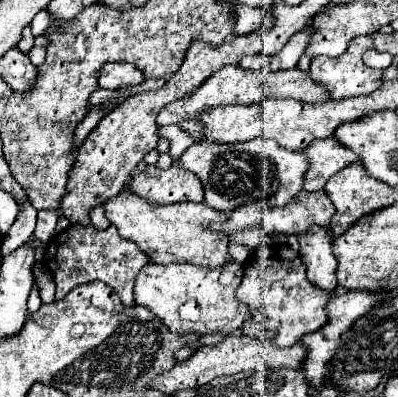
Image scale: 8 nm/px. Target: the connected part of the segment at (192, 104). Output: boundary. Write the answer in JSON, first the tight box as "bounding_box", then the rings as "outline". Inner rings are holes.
{"bounding_box":[157,65,329,141],"outline":[[[227,65],[221,71],[217,71],[213,77],[209,77],[197,91],[193,91],[187,99],[181,101],[173,101],[169,103],[159,115],[157,115],[157,123],[159,125],[179,125],[181,129],[185,129],[191,137],[203,141],[203,127],[199,127],[199,123],[195,123],[195,119],[191,119],[191,115],[199,115],[199,111],[207,111],[207,107],[219,107],[219,105],[249,105],[263,101],[263,99],[299,99],[299,101],[307,101],[307,103],[319,103],[319,101],[327,101],[329,99],[329,91],[327,87],[313,83],[313,79],[295,69],[287,69],[287,71],[277,71],[277,73],[253,73],[253,71],[243,71],[241,67],[235,65]]]}

